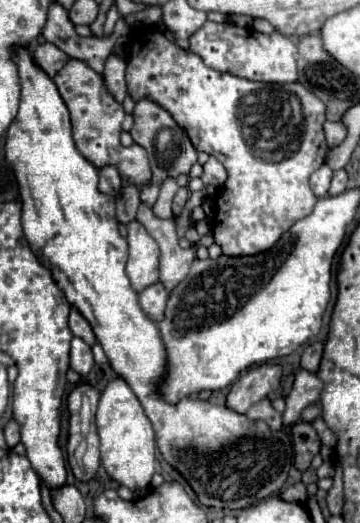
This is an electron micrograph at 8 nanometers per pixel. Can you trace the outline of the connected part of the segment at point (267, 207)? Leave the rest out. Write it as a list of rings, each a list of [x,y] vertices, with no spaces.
[[[143,26],[133,38],[131,54],[127,60],[127,90],[137,100],[153,100],[165,108],[173,120],[183,128],[197,152],[215,156],[229,172],[227,182],[215,198],[213,234],[215,242],[223,248],[225,256],[251,256],[269,250],[285,230],[299,218],[307,216],[317,198],[309,188],[309,176],[325,162],[327,144],[323,136],[325,104],[313,96],[303,84],[265,84],[245,80],[227,72],[217,72],[203,64],[203,60],[169,42],[155,26]]]

